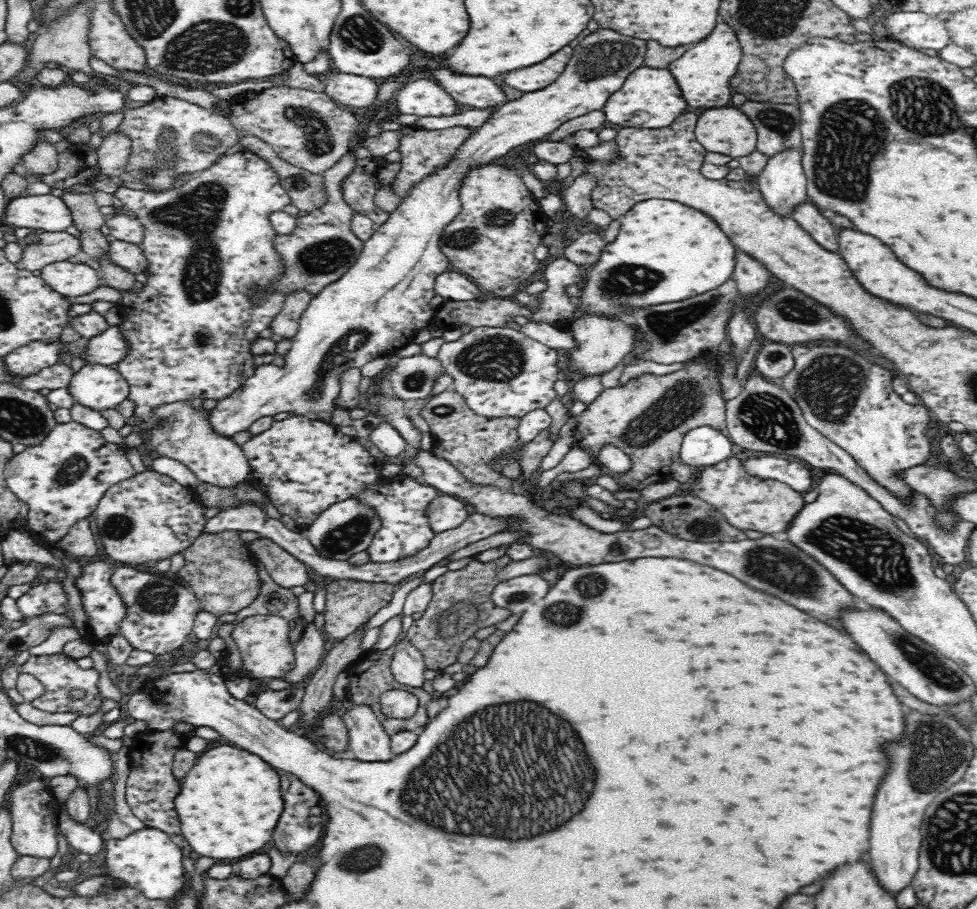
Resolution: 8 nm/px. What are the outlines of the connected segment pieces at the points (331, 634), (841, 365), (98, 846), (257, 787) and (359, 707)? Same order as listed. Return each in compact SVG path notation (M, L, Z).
M335 579L324 588L326 610L323 612L323 638L333 638L336 642L344 640L364 622L368 622L380 608L384 608L392 600L396 586L388 583L354 581L352 579Z
M828 343L805 344L792 346L791 352L794 368L779 382L782 389L799 404L807 423L848 452L876 483L907 503L914 490L901 479L901 472L911 466L924 465L933 458L928 437L928 426L933 418L930 410L921 402L904 402L901 395L893 390L893 375L890 371L868 362L849 348Z
M65 803L61 804L57 819L60 822L58 824L60 836L66 838L71 850L75 849L78 854L84 852L84 854L89 854L90 856L96 856L98 852L102 854L102 848L105 845L104 840L102 840L103 835L90 828L90 826L86 826L86 824L75 822L72 816L68 814Z
M226 745L216 746L198 758L198 764L184 776L174 804L192 850L222 862L264 848L272 840L272 830L284 810L280 776L272 766L260 756Z
M354 703L352 708L343 711L344 723L348 727L348 745L356 759L361 761L389 761L395 754L391 751L391 736L385 731L383 724L372 711L372 707L364 703Z

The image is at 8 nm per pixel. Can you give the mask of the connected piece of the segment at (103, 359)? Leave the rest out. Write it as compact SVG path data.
M117 326L109 327L102 335L93 337L86 343L86 364L110 366L121 362L130 353L131 347Z

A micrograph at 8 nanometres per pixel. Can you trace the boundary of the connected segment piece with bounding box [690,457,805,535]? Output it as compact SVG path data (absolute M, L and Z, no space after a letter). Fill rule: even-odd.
M735 458L722 459L716 464L705 466L704 469L700 469L698 472L700 477L693 478L690 488L691 494L711 504L725 516L725 519L732 526L743 531L756 530L756 532L763 532L764 535L785 531L790 521L797 516L800 509L805 505L803 493L799 493L780 481L762 479L746 473L744 467L741 466L741 462L736 461Z

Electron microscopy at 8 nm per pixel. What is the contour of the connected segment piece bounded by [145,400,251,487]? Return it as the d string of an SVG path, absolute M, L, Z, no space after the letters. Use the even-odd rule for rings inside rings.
M180 400L180 402L172 402L172 404L164 404L155 406L153 408L152 416L149 418L149 422L153 424L153 427L149 430L149 439L146 442L145 447L149 452L152 452L157 457L167 457L173 460L182 462L185 466L188 466L192 472L198 477L198 480L212 485L220 487L234 487L239 482L250 480L251 467L248 463L247 457L242 450L242 447L238 445L232 437L222 437L220 433L216 433L208 421L209 410L194 409L190 402Z

